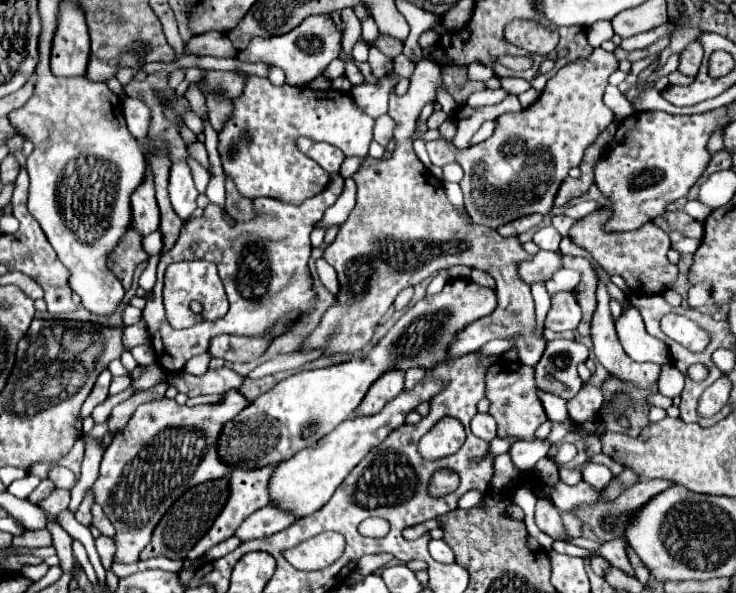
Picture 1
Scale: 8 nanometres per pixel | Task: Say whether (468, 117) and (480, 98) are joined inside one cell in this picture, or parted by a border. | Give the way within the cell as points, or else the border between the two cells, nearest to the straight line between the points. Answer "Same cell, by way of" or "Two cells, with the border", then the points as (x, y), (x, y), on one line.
Two cells, with the border (466, 105), (470, 105), (473, 107), (494, 105), (502, 102), (502, 100), (505, 100), (509, 95)

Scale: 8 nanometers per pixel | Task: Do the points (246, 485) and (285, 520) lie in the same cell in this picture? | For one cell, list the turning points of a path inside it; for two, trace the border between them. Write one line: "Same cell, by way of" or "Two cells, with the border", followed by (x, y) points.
Two cells, with the border (234, 535), (248, 516), (251, 516), (256, 510), (260, 510), (260, 508), (264, 508), (264, 506), (270, 503)

